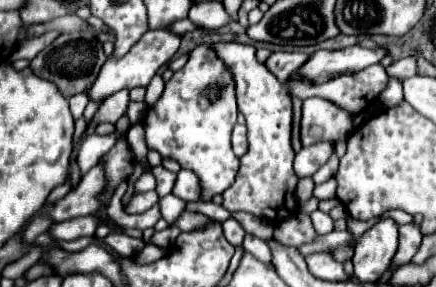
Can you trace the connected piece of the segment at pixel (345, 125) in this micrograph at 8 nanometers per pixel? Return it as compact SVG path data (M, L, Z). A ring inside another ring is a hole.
M312 98L302 102L300 142L304 148L324 140L336 142L348 138L352 130L354 130L352 114L336 108L328 100Z

